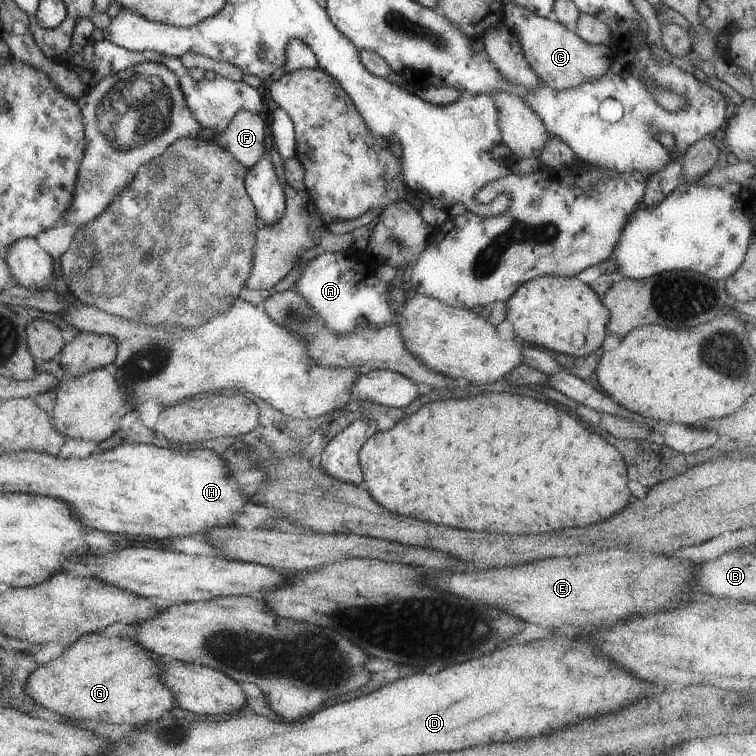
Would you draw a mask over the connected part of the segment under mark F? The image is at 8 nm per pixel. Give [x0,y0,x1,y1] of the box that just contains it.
[212,111,268,169]

